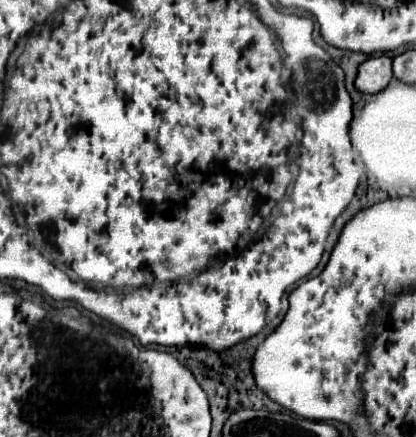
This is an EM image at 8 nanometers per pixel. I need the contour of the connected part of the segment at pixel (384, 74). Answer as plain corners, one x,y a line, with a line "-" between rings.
382,55
382,57
370,57
366,59
356,77
356,89
362,93
378,93
382,91
390,79
392,79
392,59

